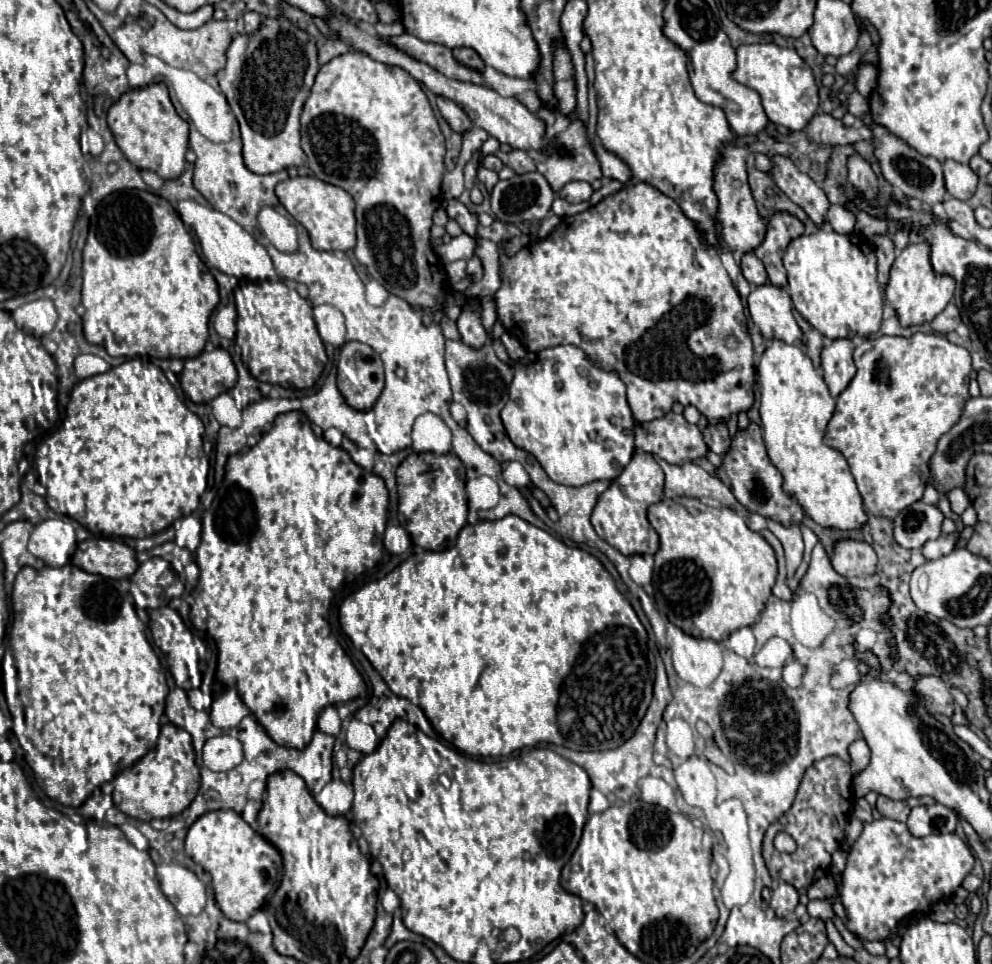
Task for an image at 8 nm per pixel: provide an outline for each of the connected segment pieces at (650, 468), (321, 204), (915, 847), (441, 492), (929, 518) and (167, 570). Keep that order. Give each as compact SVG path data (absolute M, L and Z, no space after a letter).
M634 454L624 472L612 480L610 488L598 498L592 512L592 526L600 538L610 546L620 550L624 556L632 554L656 554L660 548L660 538L646 518L650 504L662 500L664 472L650 454Z
M296 176L276 186L276 196L288 214L298 220L310 234L310 242L316 250L350 250L356 246L356 220L354 200L338 186L326 184L316 176Z
M878 818L864 824L860 838L852 844L846 870L842 872L842 892L840 900L846 910L846 928L868 942L880 940L884 942L890 938L892 930L898 926L900 920L912 914L930 914L934 904L942 900L950 900L952 894L960 888L964 878L974 868L974 856L968 844L956 834L930 834L924 838L916 838L910 834L908 826L890 818Z
M412 452L396 470L398 478L398 520L412 542L424 550L446 550L456 544L456 536L466 524L468 500L464 492L466 468L454 452L432 454Z
M914 502L894 520L894 540L902 548L922 548L924 542L940 536L944 514L930 504Z
M150 558L140 564L130 583L130 593L137 609L166 606L172 598L178 598L184 592L184 584L180 582L176 570L162 558Z

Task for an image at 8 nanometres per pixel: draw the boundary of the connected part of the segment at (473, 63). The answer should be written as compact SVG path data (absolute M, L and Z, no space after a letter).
M454 48L454 58L456 58L458 62L462 62L464 66L474 68L474 70L482 70L482 68L484 68L482 58L480 58L472 48Z

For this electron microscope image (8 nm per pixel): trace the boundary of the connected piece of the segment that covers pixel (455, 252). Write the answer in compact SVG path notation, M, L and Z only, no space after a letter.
M460 234L456 238L452 238L448 244L446 244L446 258L448 262L454 262L454 260L470 260L474 256L474 238L468 236L468 234Z

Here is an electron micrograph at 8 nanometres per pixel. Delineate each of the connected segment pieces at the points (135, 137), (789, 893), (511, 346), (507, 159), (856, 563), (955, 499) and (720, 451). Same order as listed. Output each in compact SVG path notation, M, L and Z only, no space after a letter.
M164 82L124 92L116 106L110 106L108 110L108 126L116 138L116 144L136 168L154 170L166 180L182 174L186 164L184 154L188 150L188 122L176 114Z
M780 882L774 890L772 890L772 900L770 906L774 908L776 916L780 918L790 918L794 914L794 908L798 906L798 890L792 884Z
M508 332L502 336L502 344L506 346L506 350L508 350L508 354L510 354L512 360L518 360L518 358L522 358L526 354L526 348L514 336L510 336Z
M498 150L495 154L498 157L503 157L504 165L512 168L519 175L536 171L536 165L526 151L512 150L509 153L504 153Z
M846 538L834 544L834 552L830 560L834 570L844 578L854 578L854 576L866 578L874 574L876 552L872 550L872 546L868 546L868 542Z
M954 488L954 490L948 494L948 500L950 500L950 508L952 508L952 512L956 512L958 516L970 506L970 500L968 500L968 496L964 494L962 488Z
M718 424L718 426L708 426L704 430L704 440L708 444L708 448L712 452L716 452L718 456L724 456L730 450L730 434L726 424Z

